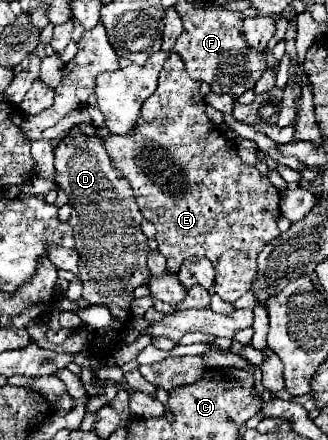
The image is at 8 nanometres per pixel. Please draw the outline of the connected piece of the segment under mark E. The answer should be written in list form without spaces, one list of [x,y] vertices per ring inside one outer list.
[[[171,52],[167,58],[159,74],[157,90],[143,102],[139,128],[125,136],[107,136],[105,148],[115,168],[129,180],[143,218],[157,228],[155,240],[159,252],[167,258],[167,270],[177,274],[189,252],[193,252],[193,256],[207,256],[215,268],[215,294],[225,302],[235,302],[245,294],[255,280],[259,252],[269,240],[281,234],[277,228],[277,220],[281,218],[281,196],[265,174],[239,158],[235,140],[227,138],[223,130],[207,118],[205,100],[199,94],[199,82],[189,78],[181,56]]]

